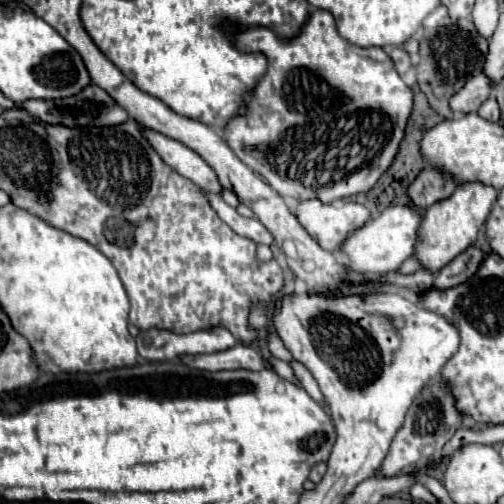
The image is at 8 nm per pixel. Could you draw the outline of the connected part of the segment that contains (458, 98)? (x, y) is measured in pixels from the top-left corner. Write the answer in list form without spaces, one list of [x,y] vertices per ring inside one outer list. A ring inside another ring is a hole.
[[[478,74],[470,78],[462,90],[458,90],[450,98],[450,110],[452,112],[476,112],[480,104],[490,96],[490,84],[486,76]]]

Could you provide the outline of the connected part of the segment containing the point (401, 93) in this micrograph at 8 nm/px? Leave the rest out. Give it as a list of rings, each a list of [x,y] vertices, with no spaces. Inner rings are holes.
[[[314,10],[310,12],[306,24],[302,26],[302,32],[298,32],[298,36],[284,40],[278,34],[270,32],[270,28],[244,28],[242,32],[238,32],[238,36],[234,36],[234,44],[238,44],[238,48],[242,48],[242,52],[262,52],[268,60],[268,70],[266,74],[258,80],[258,84],[246,92],[244,102],[246,102],[246,114],[240,116],[232,116],[226,126],[222,128],[224,140],[230,146],[230,150],[248,166],[252,168],[256,174],[260,174],[280,196],[284,198],[292,198],[292,200],[306,200],[306,198],[320,198],[322,202],[332,202],[336,198],[348,198],[360,192],[368,192],[376,180],[388,170],[388,166],[394,160],[394,154],[398,152],[398,144],[404,136],[404,128],[406,128],[406,120],[410,116],[412,110],[412,90],[402,82],[402,78],[396,74],[392,60],[388,58],[388,54],[382,48],[360,48],[360,46],[352,46],[350,42],[346,42],[334,24],[334,18],[330,12],[326,10]]]

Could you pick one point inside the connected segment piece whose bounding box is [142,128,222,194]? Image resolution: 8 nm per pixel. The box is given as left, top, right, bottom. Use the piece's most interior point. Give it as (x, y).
(185, 161)

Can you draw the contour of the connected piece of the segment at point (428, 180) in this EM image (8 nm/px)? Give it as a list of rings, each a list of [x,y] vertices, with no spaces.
[[[424,168],[418,178],[408,188],[408,198],[414,208],[426,210],[430,204],[438,200],[446,200],[446,196],[454,194],[454,180],[448,174],[442,174],[434,168]]]

